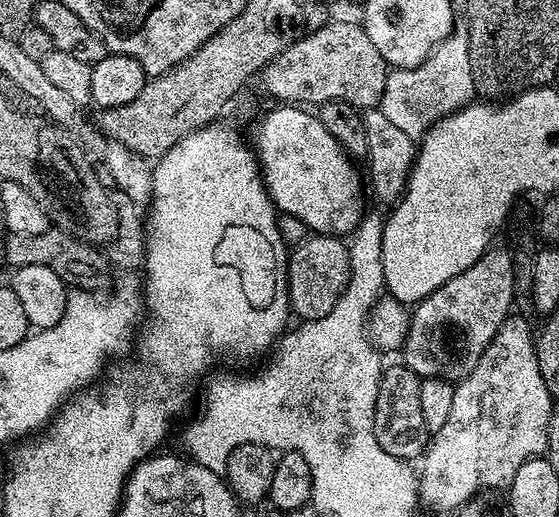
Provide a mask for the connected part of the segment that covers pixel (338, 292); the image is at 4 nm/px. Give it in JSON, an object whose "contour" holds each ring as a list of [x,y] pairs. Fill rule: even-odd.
{"contour":[[[309,235],[291,249],[288,258],[288,303],[301,321],[326,318],[348,285],[348,244],[335,236]]]}

